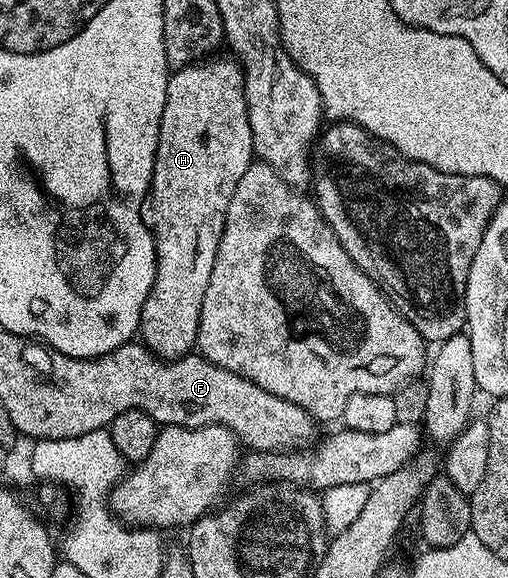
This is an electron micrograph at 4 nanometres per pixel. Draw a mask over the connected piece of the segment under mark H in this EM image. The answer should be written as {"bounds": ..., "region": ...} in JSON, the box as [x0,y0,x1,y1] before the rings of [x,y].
{"bounds":[139,56,255,359],"region":[[[230,56],[227,57],[219,57],[216,61],[207,61],[211,59],[196,60],[190,65],[176,68],[167,78],[165,111],[161,115],[155,170],[151,176],[151,188],[149,190],[149,228],[155,239],[155,278],[153,279],[153,287],[149,291],[149,299],[145,299],[145,307],[141,311],[141,319],[139,320],[142,344],[146,345],[156,357],[164,359],[186,357],[196,348],[199,339],[201,303],[205,299],[205,287],[209,287],[209,275],[213,275],[213,259],[217,255],[225,215],[229,211],[229,199],[233,199],[233,191],[237,191],[237,183],[241,183],[241,175],[245,175],[247,168],[253,164],[255,148],[249,131],[249,111],[243,94],[243,69],[239,66],[238,61]]]}

